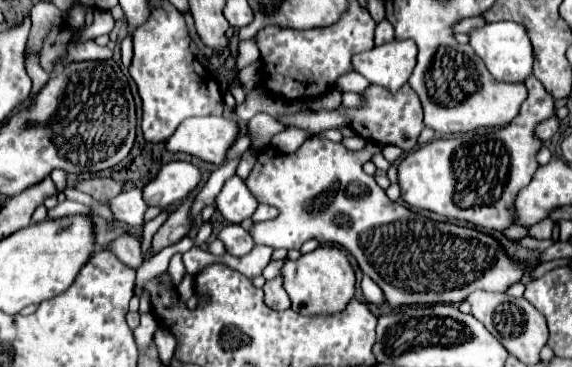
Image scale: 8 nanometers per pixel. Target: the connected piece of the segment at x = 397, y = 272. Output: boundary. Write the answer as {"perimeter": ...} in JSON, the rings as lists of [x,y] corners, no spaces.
{"perimeter":[[[311,136],[311,138],[305,140],[303,146],[301,146],[297,152],[293,152],[293,154],[277,154],[277,156],[275,156],[273,150],[263,152],[263,154],[257,158],[257,162],[245,183],[255,198],[257,198],[259,204],[275,206],[275,208],[279,210],[279,216],[273,218],[273,220],[267,220],[267,222],[261,222],[261,224],[255,224],[255,226],[253,226],[251,236],[253,236],[255,244],[263,244],[263,246],[269,246],[269,248],[287,248],[287,250],[289,250],[289,248],[299,248],[305,240],[311,240],[311,238],[315,238],[315,240],[319,242],[319,246],[329,246],[329,244],[335,246],[335,244],[337,244],[337,246],[345,248],[347,252],[351,252],[351,254],[355,256],[355,260],[357,260],[359,268],[363,270],[363,274],[371,276],[371,280],[375,280],[375,284],[379,284],[379,288],[383,290],[383,294],[385,294],[385,298],[387,298],[387,302],[389,302],[389,306],[391,306],[393,310],[399,310],[401,306],[419,306],[419,304],[421,304],[421,306],[427,306],[427,304],[443,304],[443,302],[445,302],[445,304],[455,304],[455,302],[463,302],[463,298],[465,298],[467,294],[475,292],[475,290],[505,292],[511,284],[515,284],[515,282],[525,274],[525,264],[519,264],[519,262],[507,258],[505,252],[503,252],[503,248],[501,248],[491,236],[481,234],[481,232],[477,232],[477,230],[473,230],[473,228],[461,228],[461,226],[455,226],[455,224],[449,224],[449,222],[433,222],[431,218],[425,218],[425,216],[421,216],[421,214],[413,214],[413,212],[411,212],[407,206],[403,206],[403,204],[391,202],[391,200],[387,198],[385,190],[381,190],[381,188],[377,186],[375,178],[373,178],[373,176],[367,176],[367,174],[363,172],[363,168],[361,168],[365,162],[371,160],[374,154],[381,153],[383,147],[383,144],[377,144],[377,142],[367,142],[365,148],[357,150],[357,152],[351,152],[351,150],[343,148],[341,143],[319,140],[317,136]]]}

